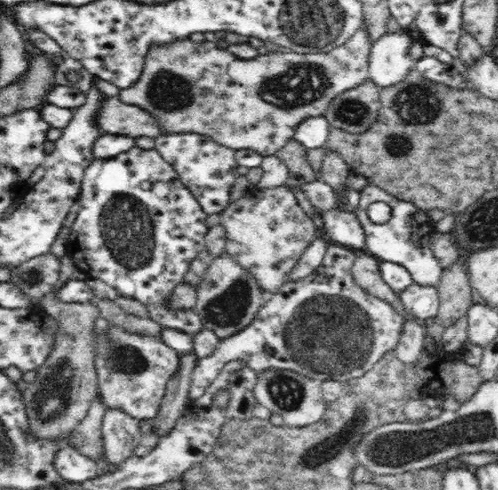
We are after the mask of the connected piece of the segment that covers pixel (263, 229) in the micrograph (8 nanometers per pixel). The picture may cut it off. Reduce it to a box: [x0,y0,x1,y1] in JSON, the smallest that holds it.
[219,185,318,296]

